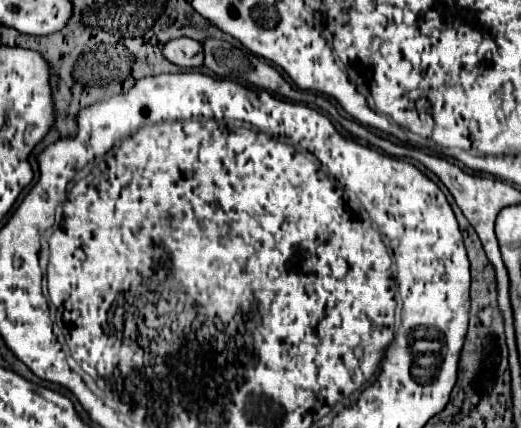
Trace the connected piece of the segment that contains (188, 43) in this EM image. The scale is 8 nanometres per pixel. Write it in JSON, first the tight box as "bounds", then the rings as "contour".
{"bounds":[163,38,203,68],"contour":[[[175,38],[163,46],[163,56],[181,68],[199,68],[203,64],[201,42],[191,38]]]}

